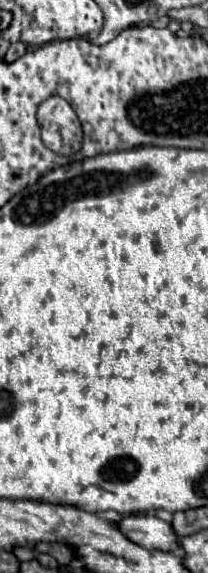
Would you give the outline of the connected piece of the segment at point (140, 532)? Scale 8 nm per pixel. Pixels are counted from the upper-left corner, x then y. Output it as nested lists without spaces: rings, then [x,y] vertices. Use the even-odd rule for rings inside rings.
[[[131,514],[117,522],[119,530],[131,542],[147,548],[147,550],[161,550],[161,552],[177,552],[179,542],[169,522],[163,522],[157,516],[149,514]]]

